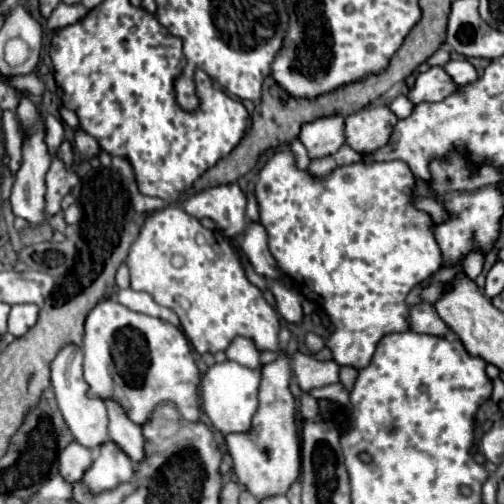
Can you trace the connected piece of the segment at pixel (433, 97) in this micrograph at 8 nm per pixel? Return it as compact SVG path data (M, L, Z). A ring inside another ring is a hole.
M432 66L416 78L414 88L408 92L408 100L416 106L420 102L440 102L446 96L458 92L458 84L446 74L442 66Z

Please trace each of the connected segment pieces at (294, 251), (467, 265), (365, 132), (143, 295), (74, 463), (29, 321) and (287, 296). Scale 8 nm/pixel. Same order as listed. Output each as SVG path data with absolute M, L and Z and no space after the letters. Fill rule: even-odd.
M278 152L260 170L254 192L260 204L260 222L268 230L272 256L278 266L296 280L306 298L310 298L310 290L314 290L324 310L328 298L326 312L336 332L328 338L326 346L332 350L338 366L366 368L382 336L408 330L406 294L442 266L442 252L432 232L432 218L412 206L412 188L414 176L404 162L356 162L336 168L328 178L314 178L296 168L292 152Z
M472 254L470 258L466 258L466 260L462 262L462 272L464 272L468 278L476 280L476 276L482 272L482 264L484 264L484 258L482 258L480 254Z
M384 104L364 108L346 118L346 122L344 122L346 144L352 150L362 152L362 154L374 152L376 148L380 148L388 142L396 122L398 122L398 118Z
M132 288L118 290L118 302L124 304L124 306L128 306L134 312L142 312L142 314L148 314L148 316L156 316L156 318L162 318L162 320L172 322L174 326L180 326L178 316L172 314L172 312L164 314L164 308L160 304L156 304L154 298L148 292L136 292Z
M70 442L62 452L60 452L60 474L68 480L68 482L78 482L84 472L92 466L92 450L88 450L86 446L80 446L78 442Z
M16 304L10 310L8 316L8 332L14 334L16 338L24 336L38 320L40 308L36 304Z
M272 280L270 290L278 302L278 314L288 322L300 322L302 320L302 296L288 290L280 280Z

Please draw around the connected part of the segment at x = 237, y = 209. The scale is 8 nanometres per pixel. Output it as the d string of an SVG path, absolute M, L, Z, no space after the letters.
M236 182L204 188L186 198L182 208L194 218L212 218L228 238L246 228L246 196Z

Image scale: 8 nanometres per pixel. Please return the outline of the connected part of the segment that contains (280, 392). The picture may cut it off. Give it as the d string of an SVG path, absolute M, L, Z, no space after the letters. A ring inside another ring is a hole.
M284 350L276 360L262 366L260 406L254 414L252 428L244 434L226 434L226 446L234 462L238 482L258 500L274 494L286 494L290 484L300 476L300 436L296 426L296 400L290 392L292 362Z

